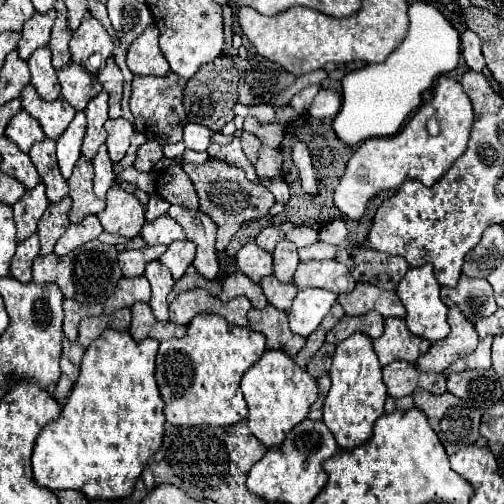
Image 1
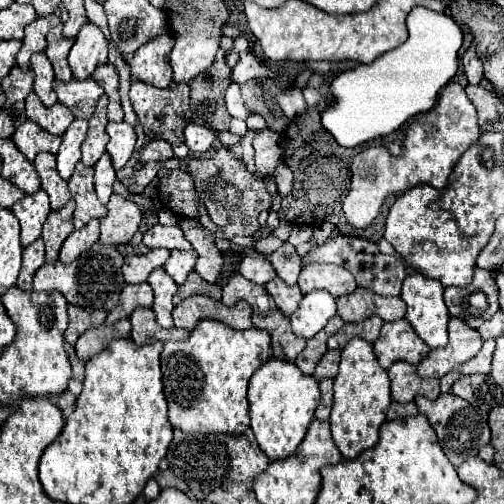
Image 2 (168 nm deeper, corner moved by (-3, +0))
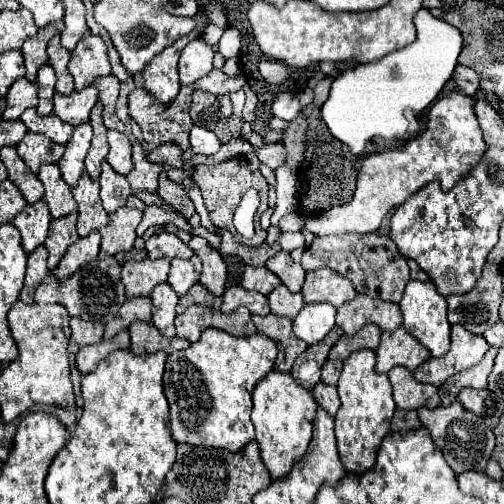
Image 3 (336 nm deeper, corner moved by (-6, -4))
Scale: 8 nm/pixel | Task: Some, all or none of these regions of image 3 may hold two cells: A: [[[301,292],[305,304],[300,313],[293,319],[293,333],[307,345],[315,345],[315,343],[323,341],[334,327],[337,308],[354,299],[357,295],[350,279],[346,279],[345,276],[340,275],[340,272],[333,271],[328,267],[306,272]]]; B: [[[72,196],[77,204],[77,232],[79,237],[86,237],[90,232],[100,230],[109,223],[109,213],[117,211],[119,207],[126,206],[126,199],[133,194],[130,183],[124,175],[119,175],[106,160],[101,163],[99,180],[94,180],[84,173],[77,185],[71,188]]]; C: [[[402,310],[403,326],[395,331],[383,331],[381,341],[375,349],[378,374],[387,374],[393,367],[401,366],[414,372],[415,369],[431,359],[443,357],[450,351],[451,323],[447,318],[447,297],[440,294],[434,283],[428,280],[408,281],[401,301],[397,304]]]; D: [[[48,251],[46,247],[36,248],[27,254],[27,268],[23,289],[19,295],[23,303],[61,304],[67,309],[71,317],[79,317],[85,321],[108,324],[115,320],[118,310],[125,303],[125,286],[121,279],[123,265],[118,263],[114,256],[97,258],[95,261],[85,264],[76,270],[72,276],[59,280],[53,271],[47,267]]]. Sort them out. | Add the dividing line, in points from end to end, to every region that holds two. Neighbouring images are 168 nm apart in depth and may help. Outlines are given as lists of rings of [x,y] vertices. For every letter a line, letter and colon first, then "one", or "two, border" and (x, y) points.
A: two, border (305, 304), (324, 301), (329, 302), (336, 308)
B: two, border (99, 180), (99, 199), (108, 214)
C: two, border (402, 326), (418, 341), (431, 356)
D: two, border (49, 271), (35, 288), (34, 301)

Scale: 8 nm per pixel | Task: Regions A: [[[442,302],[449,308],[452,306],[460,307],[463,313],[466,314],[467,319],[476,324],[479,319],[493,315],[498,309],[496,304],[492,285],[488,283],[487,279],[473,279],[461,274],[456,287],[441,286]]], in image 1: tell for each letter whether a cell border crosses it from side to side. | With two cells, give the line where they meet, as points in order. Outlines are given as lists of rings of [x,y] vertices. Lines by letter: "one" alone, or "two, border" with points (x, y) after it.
A: one

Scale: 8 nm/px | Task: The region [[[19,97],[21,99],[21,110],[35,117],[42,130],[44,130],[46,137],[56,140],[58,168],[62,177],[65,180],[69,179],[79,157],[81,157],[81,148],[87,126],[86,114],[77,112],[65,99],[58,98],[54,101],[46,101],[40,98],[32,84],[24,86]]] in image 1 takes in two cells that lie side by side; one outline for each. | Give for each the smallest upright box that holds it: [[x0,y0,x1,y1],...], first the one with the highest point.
[[19,84,77,140],[56,112,86,180]]

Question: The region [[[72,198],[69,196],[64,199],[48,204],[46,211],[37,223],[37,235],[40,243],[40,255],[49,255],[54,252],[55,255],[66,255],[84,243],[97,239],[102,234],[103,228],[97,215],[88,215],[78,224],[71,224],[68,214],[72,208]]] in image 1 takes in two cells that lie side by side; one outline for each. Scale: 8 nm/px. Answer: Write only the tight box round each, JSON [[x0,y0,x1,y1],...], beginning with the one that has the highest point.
[[37,198,72,255],[54,215,103,255]]

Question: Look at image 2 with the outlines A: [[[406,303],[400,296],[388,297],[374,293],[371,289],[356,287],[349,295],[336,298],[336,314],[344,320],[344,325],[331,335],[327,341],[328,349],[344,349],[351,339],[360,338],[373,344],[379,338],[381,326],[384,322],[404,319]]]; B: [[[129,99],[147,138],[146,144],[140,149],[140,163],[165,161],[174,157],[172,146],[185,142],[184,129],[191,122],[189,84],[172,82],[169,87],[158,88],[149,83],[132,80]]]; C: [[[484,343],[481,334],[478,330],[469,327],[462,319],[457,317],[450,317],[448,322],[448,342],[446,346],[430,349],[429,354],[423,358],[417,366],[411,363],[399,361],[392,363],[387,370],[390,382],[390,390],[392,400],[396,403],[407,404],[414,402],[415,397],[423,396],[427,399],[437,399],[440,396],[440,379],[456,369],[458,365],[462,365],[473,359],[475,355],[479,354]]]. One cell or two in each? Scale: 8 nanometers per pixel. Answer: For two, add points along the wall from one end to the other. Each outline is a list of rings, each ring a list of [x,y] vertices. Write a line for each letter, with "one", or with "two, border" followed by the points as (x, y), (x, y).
A: two, border (383, 322), (377, 315), (372, 315), (359, 322), (347, 322), (344, 324)
B: two, border (147, 141), (162, 138), (172, 145)
C: two, border (416, 366), (415, 370), (422, 377), (439, 379)

